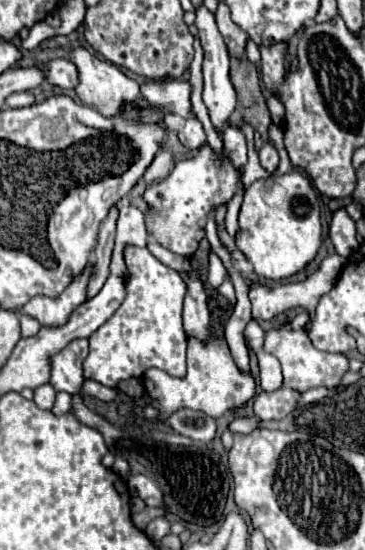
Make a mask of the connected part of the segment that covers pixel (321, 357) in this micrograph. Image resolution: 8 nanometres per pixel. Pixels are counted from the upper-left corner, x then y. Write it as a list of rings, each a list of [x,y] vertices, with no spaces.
[[[272,329],[266,333],[264,339],[264,351],[272,353],[278,357],[284,373],[284,385],[298,389],[298,391],[308,391],[312,387],[340,387],[340,377],[348,371],[348,359],[340,353],[326,353],[318,351],[304,329],[300,331],[288,331],[288,329]]]

